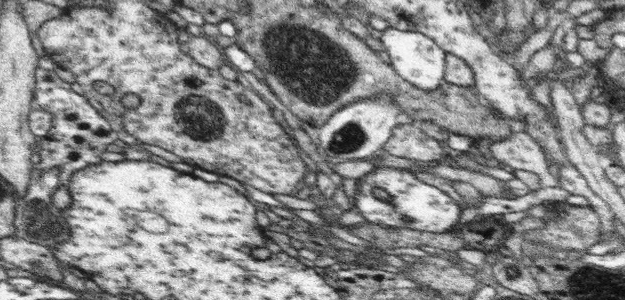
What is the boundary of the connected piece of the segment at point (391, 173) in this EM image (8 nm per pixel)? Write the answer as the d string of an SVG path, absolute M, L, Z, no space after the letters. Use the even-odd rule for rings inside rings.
M384 167L375 168L373 171L363 176L365 177L362 179L362 182L357 183L355 187L355 197L353 197L351 202L356 205L358 211L362 213L363 217L365 217L368 222L379 224L387 228L411 228L424 232L443 233L444 231L453 229L459 220L460 211L455 200L437 187L421 182L414 176L414 172L400 168ZM375 187L385 189L391 196L390 202L375 198L375 196L373 196L373 189L375 189Z

